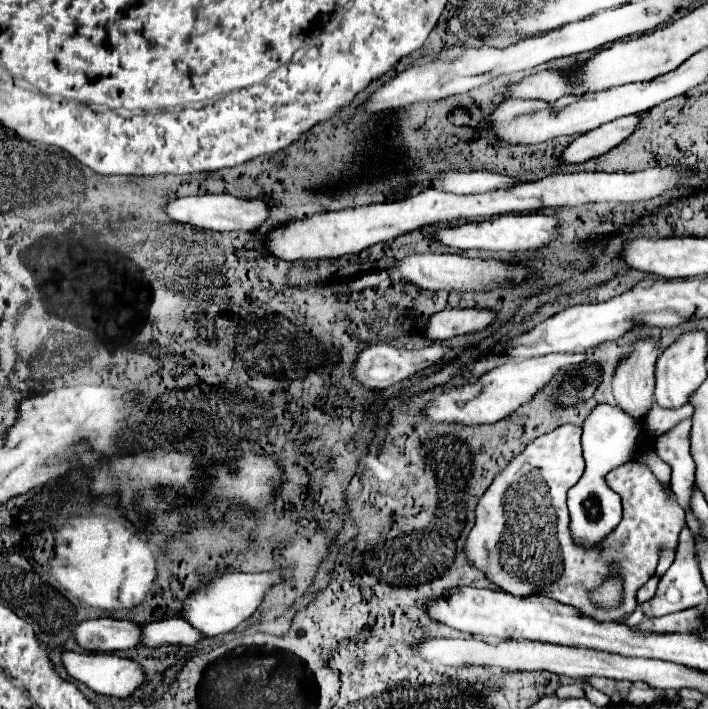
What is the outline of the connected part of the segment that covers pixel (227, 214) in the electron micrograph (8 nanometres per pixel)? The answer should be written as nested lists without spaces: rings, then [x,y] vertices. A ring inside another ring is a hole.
[[[203,194],[203,196],[187,196],[187,198],[175,198],[165,202],[163,212],[173,218],[175,222],[183,222],[195,228],[203,230],[217,230],[217,232],[231,232],[231,230],[243,230],[243,232],[255,232],[265,220],[267,220],[267,206],[261,200],[243,200],[235,198],[231,194]]]

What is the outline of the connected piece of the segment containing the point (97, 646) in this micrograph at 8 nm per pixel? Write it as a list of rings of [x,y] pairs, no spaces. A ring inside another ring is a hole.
[[[83,620],[75,632],[75,642],[87,652],[113,652],[139,646],[139,626],[129,620]]]

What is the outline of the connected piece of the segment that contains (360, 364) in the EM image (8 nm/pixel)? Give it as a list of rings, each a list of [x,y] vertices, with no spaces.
[[[375,344],[371,348],[365,348],[363,352],[357,354],[357,360],[353,360],[353,380],[365,388],[371,388],[371,390],[377,390],[377,388],[387,388],[399,380],[405,380],[417,372],[421,372],[423,368],[427,366],[433,366],[433,364],[439,364],[443,362],[443,354],[447,352],[445,346],[441,344],[433,344],[433,346],[427,346],[427,348],[421,348],[421,350],[401,350],[401,348],[395,348],[395,346],[389,346],[389,344]]]

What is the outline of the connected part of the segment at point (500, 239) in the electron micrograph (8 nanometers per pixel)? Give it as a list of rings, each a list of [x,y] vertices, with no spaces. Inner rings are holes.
[[[501,214],[501,216],[485,218],[485,220],[463,222],[457,226],[433,228],[429,236],[443,246],[453,246],[461,250],[481,248],[481,250],[495,250],[495,252],[529,252],[553,242],[559,236],[555,232],[557,224],[559,222],[555,218],[549,218],[543,214]]]

